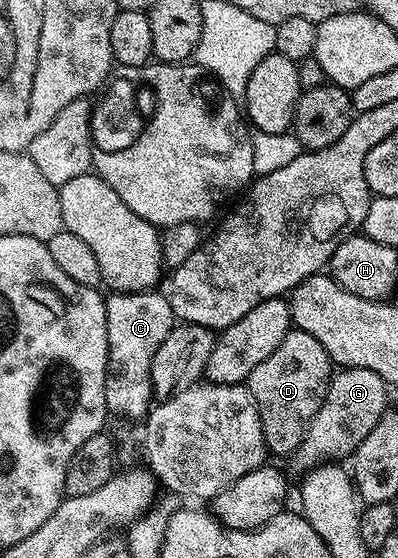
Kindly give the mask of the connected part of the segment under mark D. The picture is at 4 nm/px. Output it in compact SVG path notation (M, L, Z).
M294 327L275 346L274 352L255 370L251 370L247 387L259 410L259 422L263 426L266 449L277 456L292 457L305 437L309 423L315 418L319 406L325 400L329 381L335 375L335 365L327 350L319 346L319 338L311 338L303 329Z

